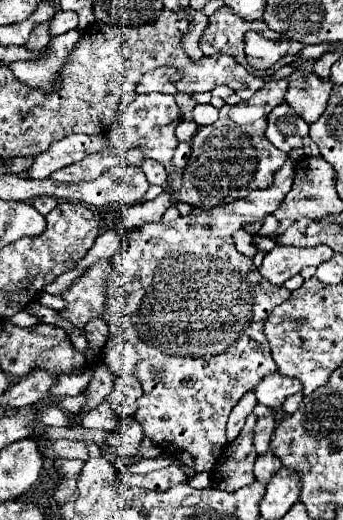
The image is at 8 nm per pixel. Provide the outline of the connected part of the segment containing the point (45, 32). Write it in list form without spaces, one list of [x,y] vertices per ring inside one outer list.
[[[43,22],[39,26],[35,26],[35,30],[31,32],[29,40],[25,42],[25,46],[29,50],[43,50],[51,40],[51,34],[49,34],[49,22]]]

